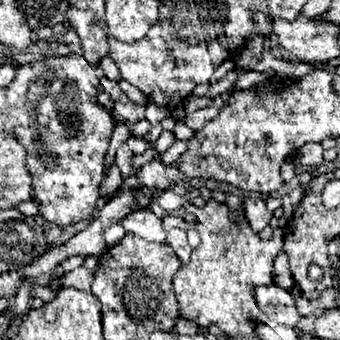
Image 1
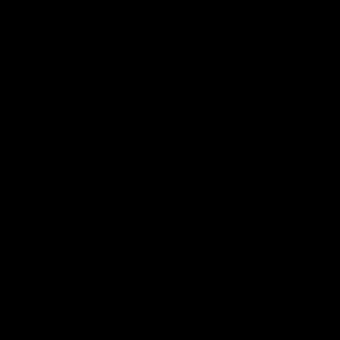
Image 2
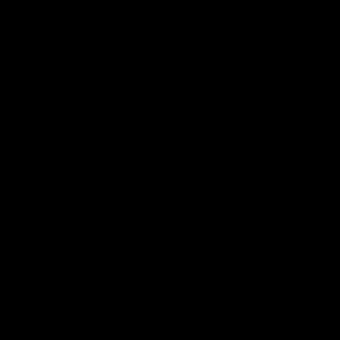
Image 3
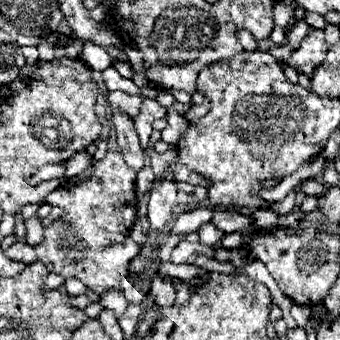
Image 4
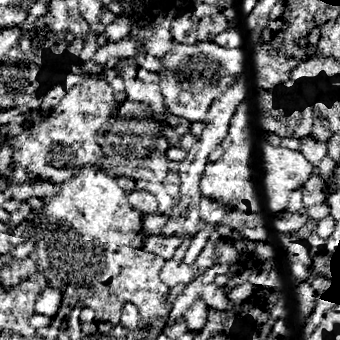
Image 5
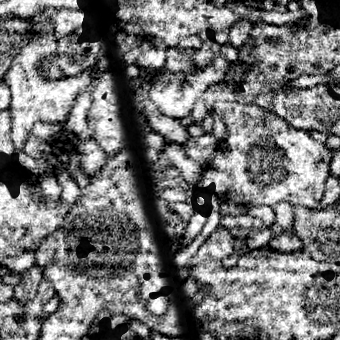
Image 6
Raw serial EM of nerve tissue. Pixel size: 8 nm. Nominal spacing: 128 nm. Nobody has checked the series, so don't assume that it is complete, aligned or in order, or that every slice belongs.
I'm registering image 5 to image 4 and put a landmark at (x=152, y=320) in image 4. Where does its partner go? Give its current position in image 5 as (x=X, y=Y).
(x=148, y=339)

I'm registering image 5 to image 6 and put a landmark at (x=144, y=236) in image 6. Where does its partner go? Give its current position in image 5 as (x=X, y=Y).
(x=114, y=251)

